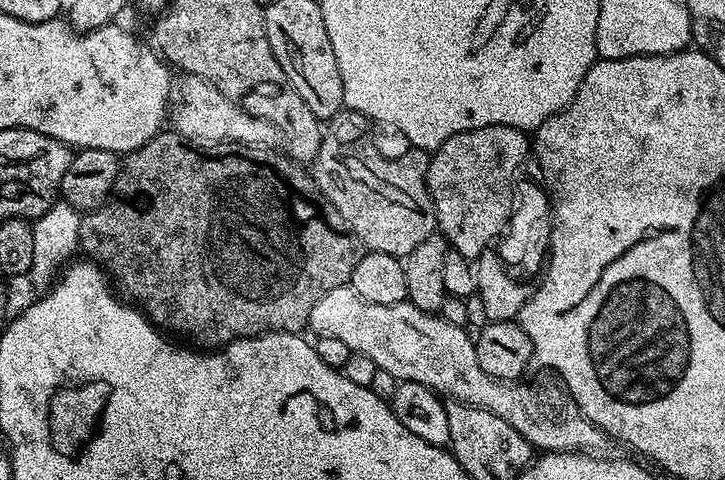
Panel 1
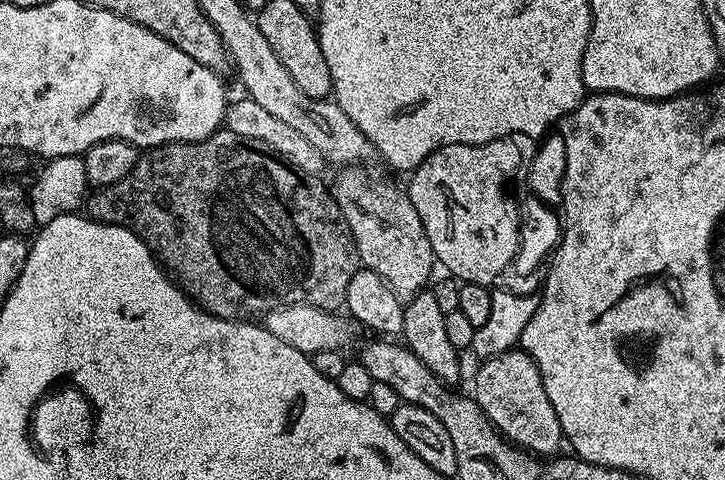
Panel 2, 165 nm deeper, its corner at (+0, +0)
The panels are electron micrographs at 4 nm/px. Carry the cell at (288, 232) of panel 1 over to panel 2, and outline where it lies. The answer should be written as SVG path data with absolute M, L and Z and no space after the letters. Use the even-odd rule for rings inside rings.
M227 130L211 132L204 140L190 140L183 144L160 144L157 148L149 148L143 154L137 155L130 174L118 178L110 186L93 191L86 200L86 212L93 220L101 220L104 224L121 224L131 228L142 242L160 262L160 267L177 281L181 288L192 297L193 301L205 312L223 320L248 320L263 317L270 310L287 304L313 304L315 308L325 308L328 312L336 312L344 308L346 286L350 286L350 278L354 278L358 267L356 243L350 234L350 226L327 187L320 185L321 181L309 178L302 172L297 172L291 164L279 156L243 140L238 134Z

